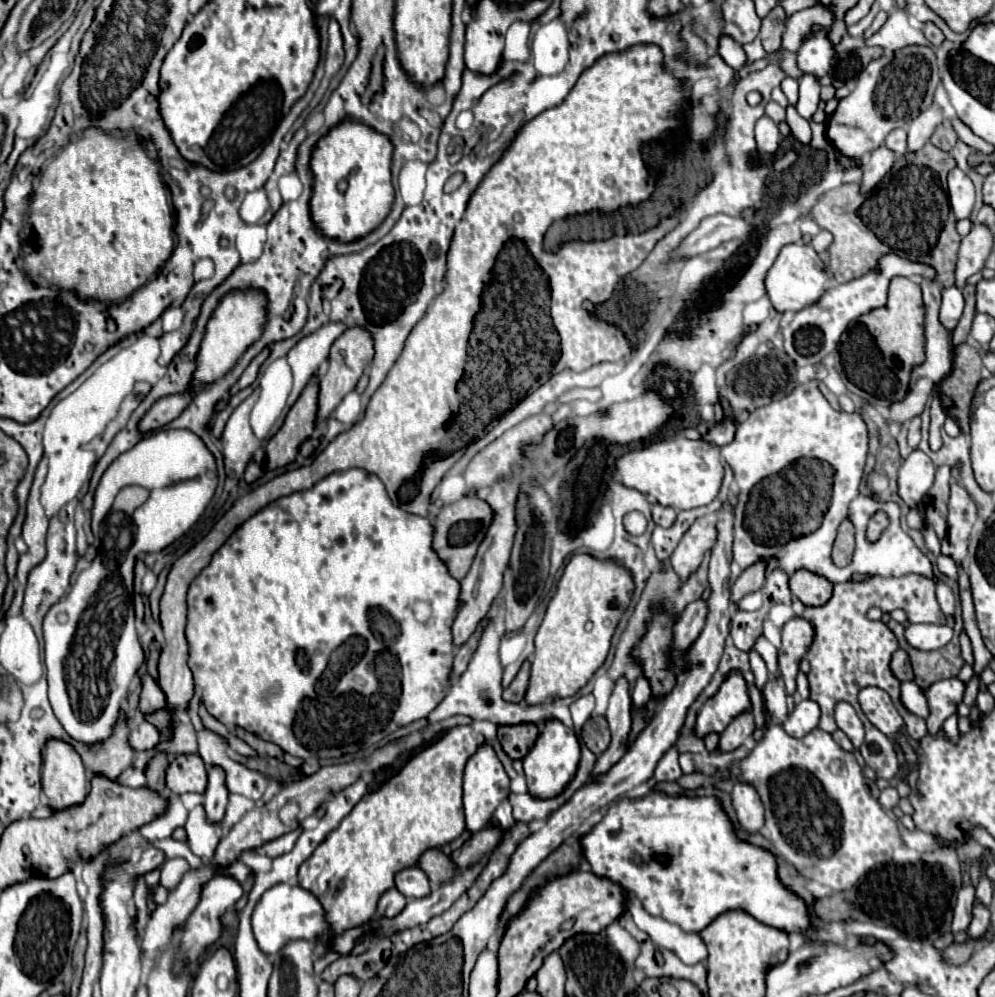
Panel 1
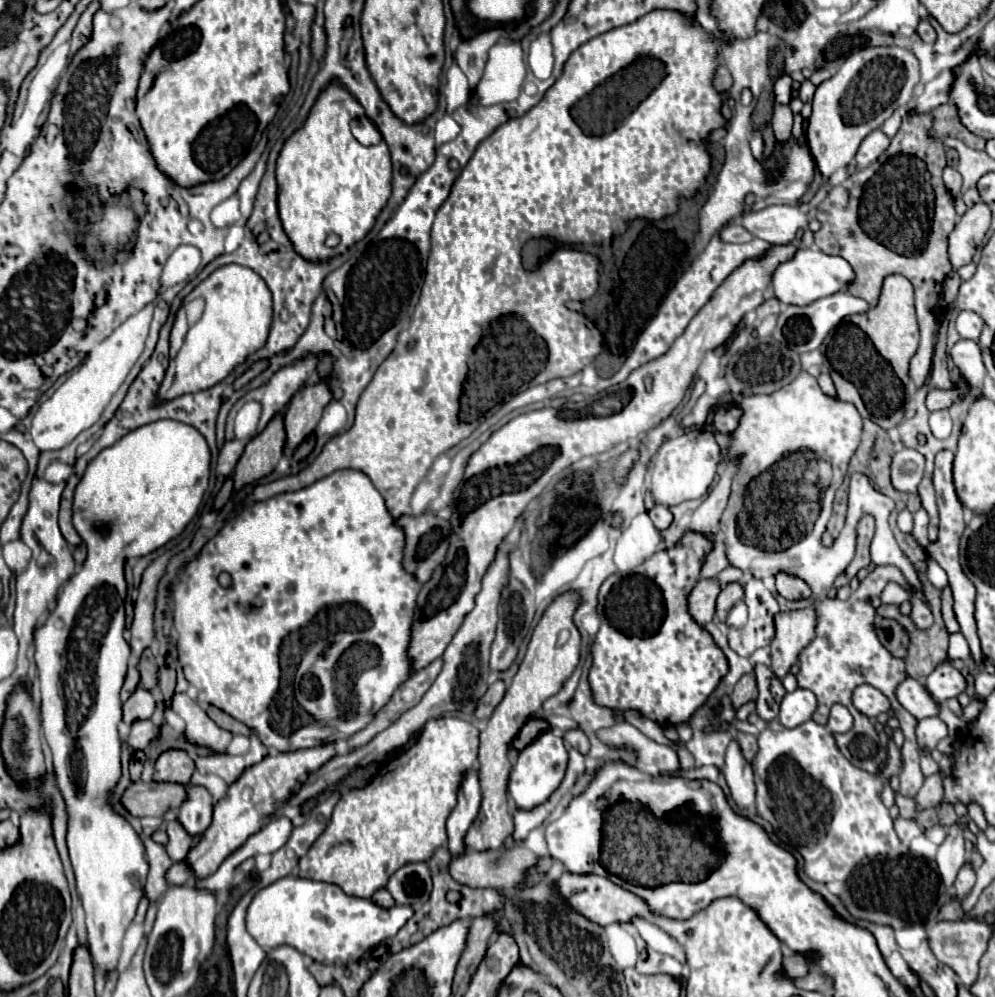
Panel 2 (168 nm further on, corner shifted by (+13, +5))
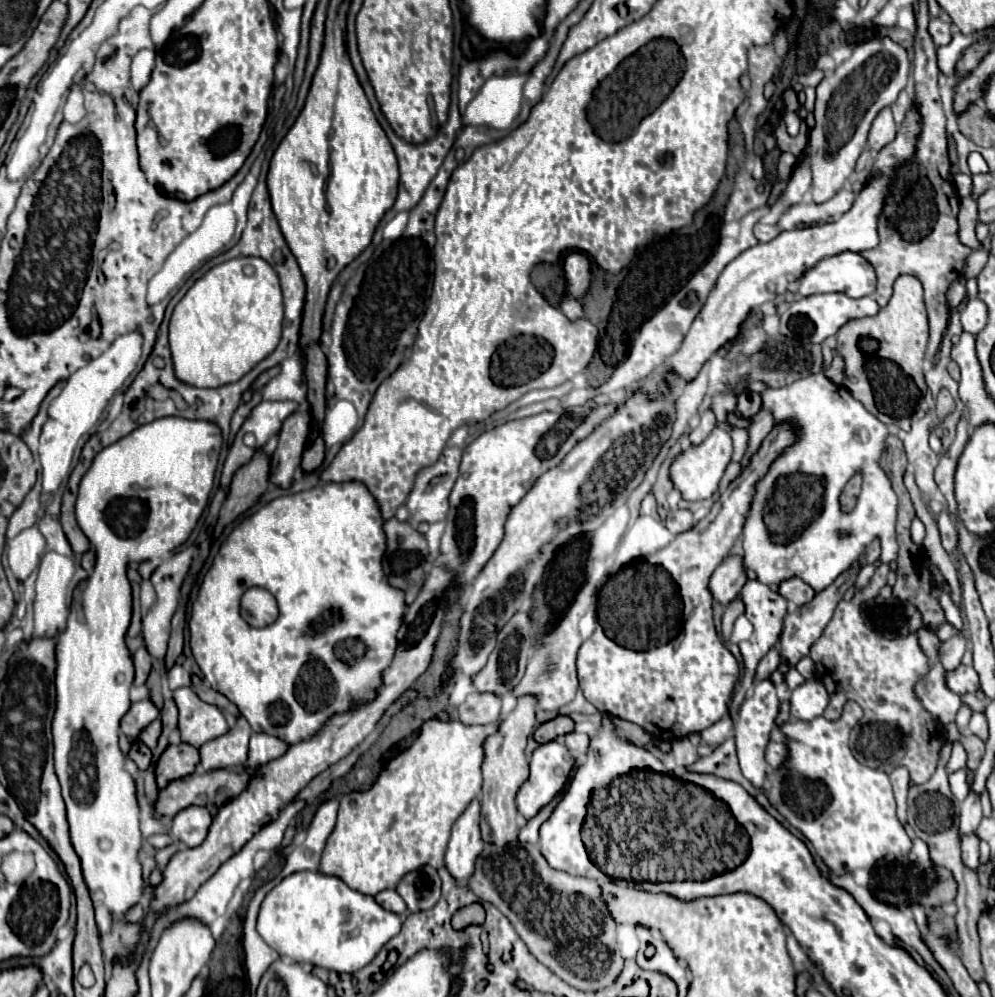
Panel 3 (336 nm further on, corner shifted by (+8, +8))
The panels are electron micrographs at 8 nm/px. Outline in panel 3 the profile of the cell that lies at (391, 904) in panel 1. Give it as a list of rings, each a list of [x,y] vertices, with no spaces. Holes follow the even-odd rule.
[[[385,889],[385,891],[377,893],[375,899],[377,899],[377,903],[381,903],[381,907],[385,907],[387,911],[393,911],[397,915],[401,915],[407,909],[405,901],[399,897],[399,893],[395,889]]]

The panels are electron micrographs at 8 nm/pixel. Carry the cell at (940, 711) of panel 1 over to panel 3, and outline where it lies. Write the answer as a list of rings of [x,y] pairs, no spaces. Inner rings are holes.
[[[959,665],[953,671],[945,671],[945,683],[957,695],[975,693],[979,689],[977,673],[973,667],[967,667],[967,665]]]

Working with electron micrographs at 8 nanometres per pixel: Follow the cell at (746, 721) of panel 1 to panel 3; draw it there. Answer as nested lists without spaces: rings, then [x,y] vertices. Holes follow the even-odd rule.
[[[771,649],[763,659],[761,663],[757,665],[757,671],[755,671],[755,681],[761,681],[761,679],[769,679],[769,675],[779,667],[781,663],[781,657],[779,657],[779,651],[777,649]]]

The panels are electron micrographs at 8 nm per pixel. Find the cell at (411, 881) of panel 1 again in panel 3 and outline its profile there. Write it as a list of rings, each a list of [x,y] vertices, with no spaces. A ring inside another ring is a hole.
[[[425,865],[417,871],[407,873],[399,881],[397,893],[403,897],[411,913],[431,909],[441,897],[441,879],[439,879],[437,869]]]

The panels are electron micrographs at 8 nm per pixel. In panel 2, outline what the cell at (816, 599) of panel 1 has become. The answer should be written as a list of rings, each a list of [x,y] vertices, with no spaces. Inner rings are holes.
[[[788,574],[776,576],[776,590],[780,596],[784,596],[788,600],[804,600],[804,598],[812,596],[812,592],[804,580],[800,580],[796,576],[788,576]]]

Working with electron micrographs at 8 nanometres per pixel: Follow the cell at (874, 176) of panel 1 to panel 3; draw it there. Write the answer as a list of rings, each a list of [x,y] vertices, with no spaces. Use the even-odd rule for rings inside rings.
[[[883,109],[873,125],[871,125],[871,131],[869,131],[869,137],[867,137],[867,147],[871,151],[881,151],[885,145],[889,145],[897,135],[897,125],[891,117],[891,109]]]

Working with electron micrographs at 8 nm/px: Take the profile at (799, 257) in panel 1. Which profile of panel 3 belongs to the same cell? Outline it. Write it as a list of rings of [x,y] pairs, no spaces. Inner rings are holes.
[[[843,251],[841,255],[831,255],[821,259],[819,263],[815,263],[811,269],[807,269],[801,279],[799,279],[799,287],[797,293],[801,297],[807,295],[815,295],[815,293],[831,293],[831,291],[839,291],[845,293],[849,297],[865,297],[871,295],[875,291],[875,273],[873,267],[859,255],[853,251]]]

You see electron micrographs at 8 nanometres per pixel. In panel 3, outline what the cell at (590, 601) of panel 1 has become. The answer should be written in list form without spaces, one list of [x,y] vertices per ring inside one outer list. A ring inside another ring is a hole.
[[[521,695],[517,697],[515,709],[501,719],[497,733],[489,735],[483,743],[485,761],[483,761],[483,793],[481,793],[481,837],[487,843],[505,845],[517,839],[517,807],[515,807],[515,793],[521,783],[529,775],[529,765],[525,759],[525,745],[527,737],[533,733],[535,727],[535,695]]]

